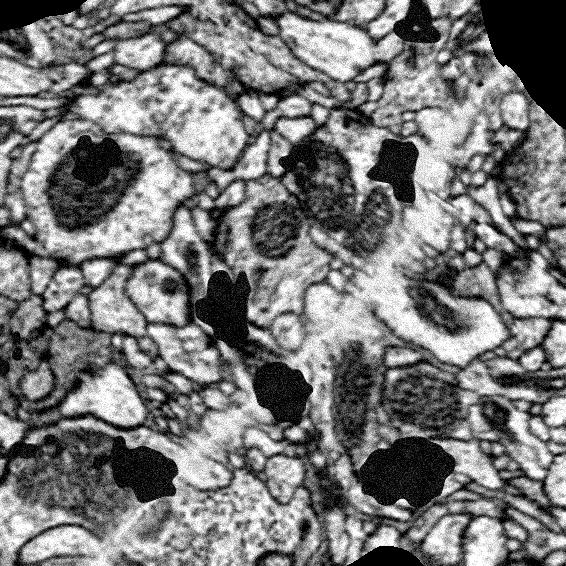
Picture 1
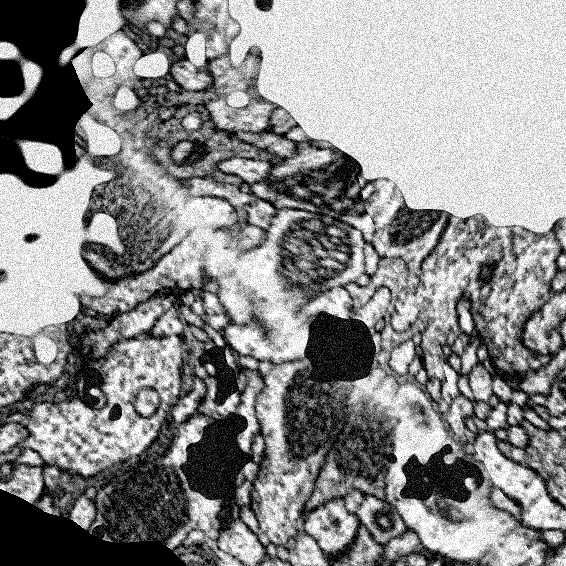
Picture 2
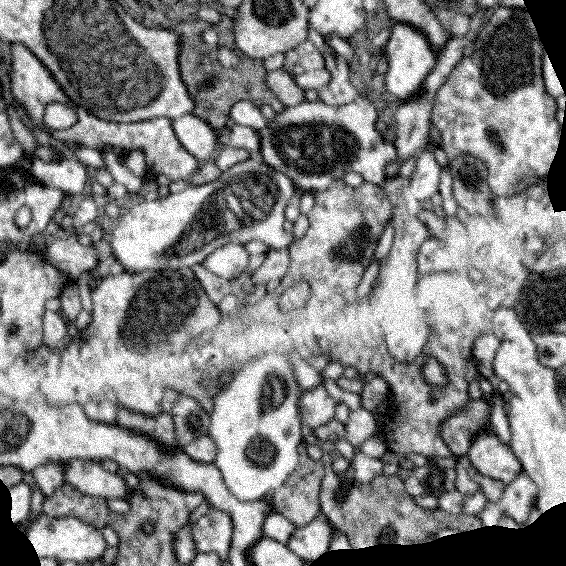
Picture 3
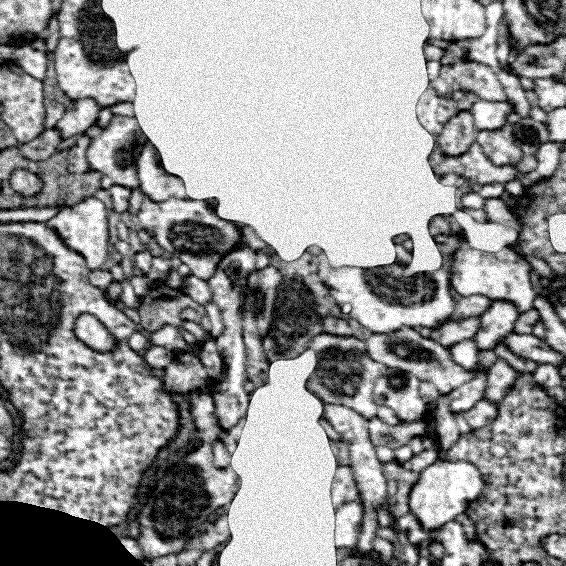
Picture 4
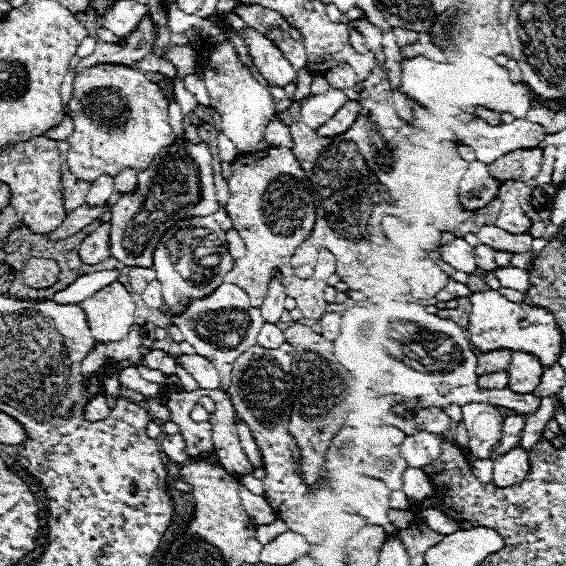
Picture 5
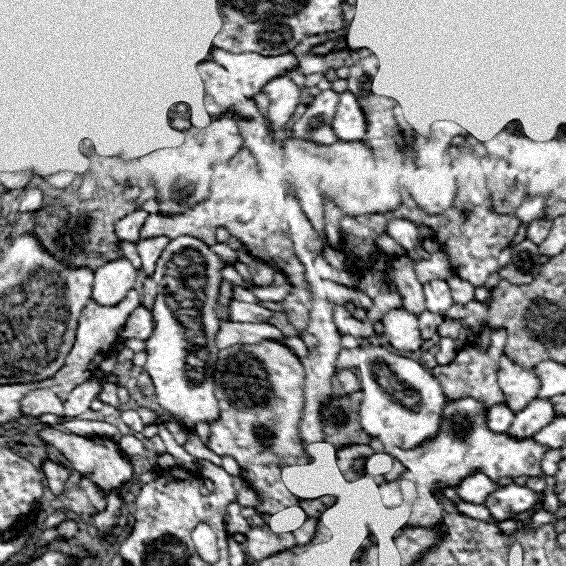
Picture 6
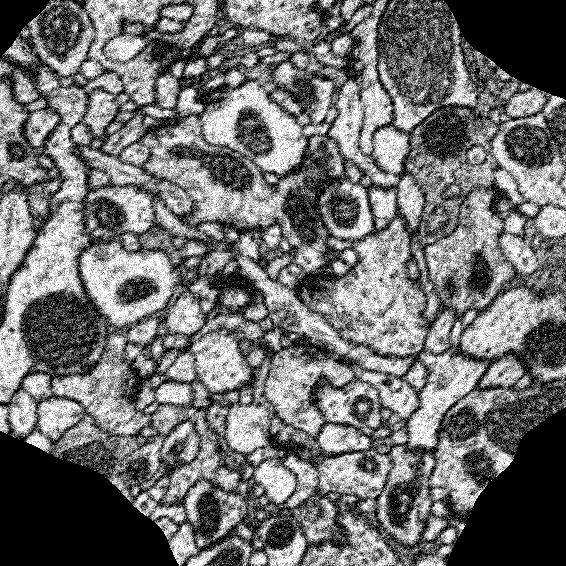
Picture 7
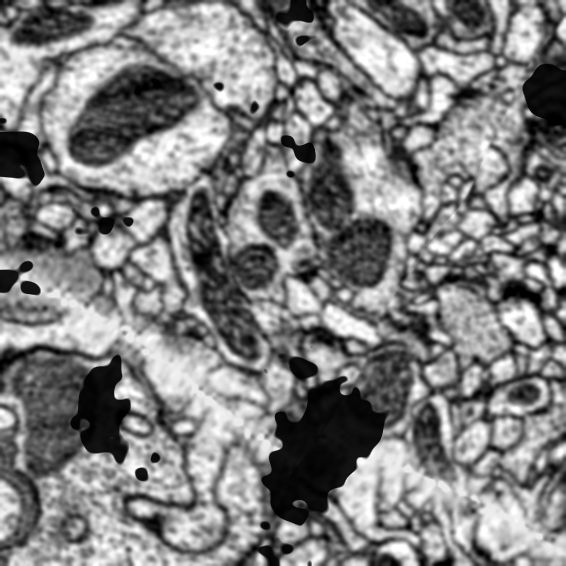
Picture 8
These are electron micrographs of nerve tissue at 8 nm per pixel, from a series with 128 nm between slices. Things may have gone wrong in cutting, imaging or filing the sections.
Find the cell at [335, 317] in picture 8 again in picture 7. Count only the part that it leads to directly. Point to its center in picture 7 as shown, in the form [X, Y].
[108, 272]

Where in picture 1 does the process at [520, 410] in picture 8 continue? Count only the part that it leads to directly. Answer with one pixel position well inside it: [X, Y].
[505, 377]

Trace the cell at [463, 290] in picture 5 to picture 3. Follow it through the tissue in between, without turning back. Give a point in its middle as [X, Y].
[332, 432]

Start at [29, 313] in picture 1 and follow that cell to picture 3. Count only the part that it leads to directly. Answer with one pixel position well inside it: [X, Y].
[281, 84]

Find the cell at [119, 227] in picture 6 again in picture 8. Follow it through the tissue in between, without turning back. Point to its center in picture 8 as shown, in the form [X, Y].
[72, 240]

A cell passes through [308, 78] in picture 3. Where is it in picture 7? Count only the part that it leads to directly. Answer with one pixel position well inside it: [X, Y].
[523, 259]

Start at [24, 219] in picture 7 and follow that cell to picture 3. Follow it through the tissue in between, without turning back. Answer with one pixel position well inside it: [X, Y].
[89, 479]

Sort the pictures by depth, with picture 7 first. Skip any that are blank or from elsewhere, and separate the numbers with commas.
7, 6, 3, 2, 5, 4, 1, 8

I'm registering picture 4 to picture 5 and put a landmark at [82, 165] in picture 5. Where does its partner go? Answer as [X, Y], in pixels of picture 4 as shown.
[72, 77]

